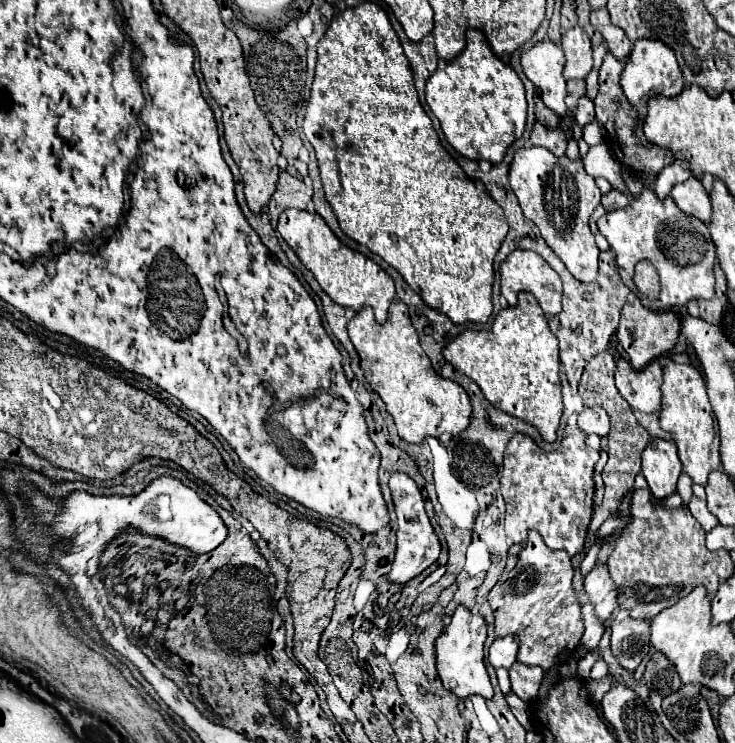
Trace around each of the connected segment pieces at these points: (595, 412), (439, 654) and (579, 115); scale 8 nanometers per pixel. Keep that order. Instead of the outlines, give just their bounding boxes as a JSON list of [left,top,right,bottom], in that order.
[[578,407,610,437],[436,607,492,699],[576,97,594,127]]

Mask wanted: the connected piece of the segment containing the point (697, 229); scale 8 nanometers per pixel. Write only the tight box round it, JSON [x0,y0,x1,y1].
[598,189,714,311]

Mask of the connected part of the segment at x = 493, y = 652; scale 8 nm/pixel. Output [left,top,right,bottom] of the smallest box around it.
[490,637,518,669]

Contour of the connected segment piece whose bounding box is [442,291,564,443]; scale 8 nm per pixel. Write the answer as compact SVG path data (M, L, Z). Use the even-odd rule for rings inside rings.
M520 293L518 295L518 305L516 307L508 307L502 309L490 331L464 331L460 333L452 343L448 343L444 347L444 357L450 365L454 365L454 369L458 369L460 373L468 375L484 393L484 397L500 411L514 415L530 425L534 425L542 439L546 443L554 443L556 441L556 429L558 429L558 421L562 417L564 405L562 405L562 385L560 385L560 361L558 361L558 339L554 337L554 333L548 327L546 315L540 309L538 301L534 299L532 293Z

